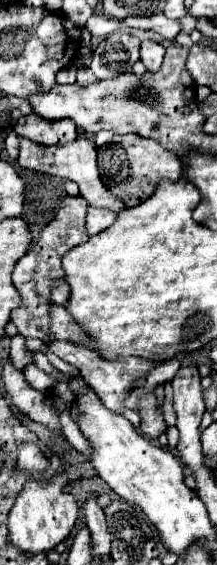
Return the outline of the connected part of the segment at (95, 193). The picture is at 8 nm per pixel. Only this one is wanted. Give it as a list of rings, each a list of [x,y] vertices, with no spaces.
[[[78,136],[70,146],[64,148],[54,148],[54,146],[42,146],[36,142],[30,142],[26,138],[20,138],[20,156],[18,156],[18,164],[22,168],[40,172],[40,174],[52,174],[52,176],[60,176],[60,178],[68,178],[72,182],[78,184],[80,188],[80,196],[96,208],[108,208],[112,212],[120,212],[124,206],[122,202],[110,194],[110,190],[102,184],[100,174],[98,174],[98,166],[96,166],[96,144],[92,140],[86,140],[84,136]]]

